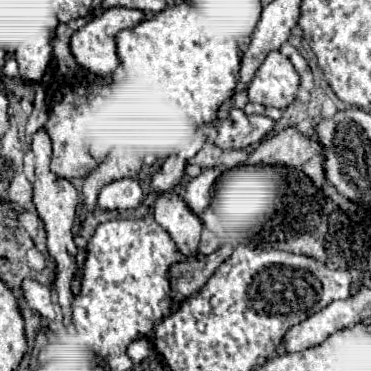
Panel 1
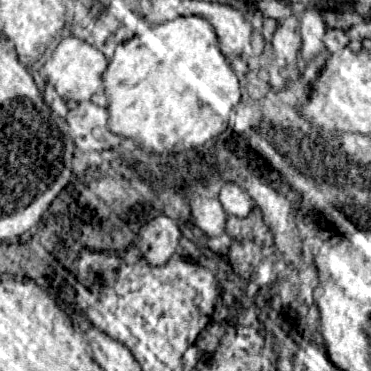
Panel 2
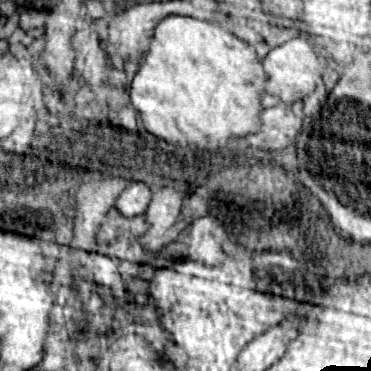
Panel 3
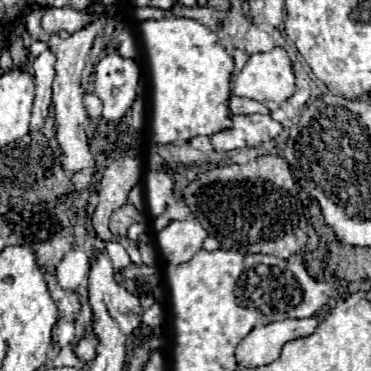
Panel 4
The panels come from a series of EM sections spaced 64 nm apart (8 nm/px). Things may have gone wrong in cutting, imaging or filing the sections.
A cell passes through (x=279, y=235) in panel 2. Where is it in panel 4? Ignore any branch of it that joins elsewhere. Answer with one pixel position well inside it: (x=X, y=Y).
(x=119, y=177)

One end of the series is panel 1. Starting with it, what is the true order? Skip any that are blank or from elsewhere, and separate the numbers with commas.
1, 4, 3, 2

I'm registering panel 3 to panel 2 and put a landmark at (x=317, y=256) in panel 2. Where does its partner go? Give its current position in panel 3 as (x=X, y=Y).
(x=53, y=256)

